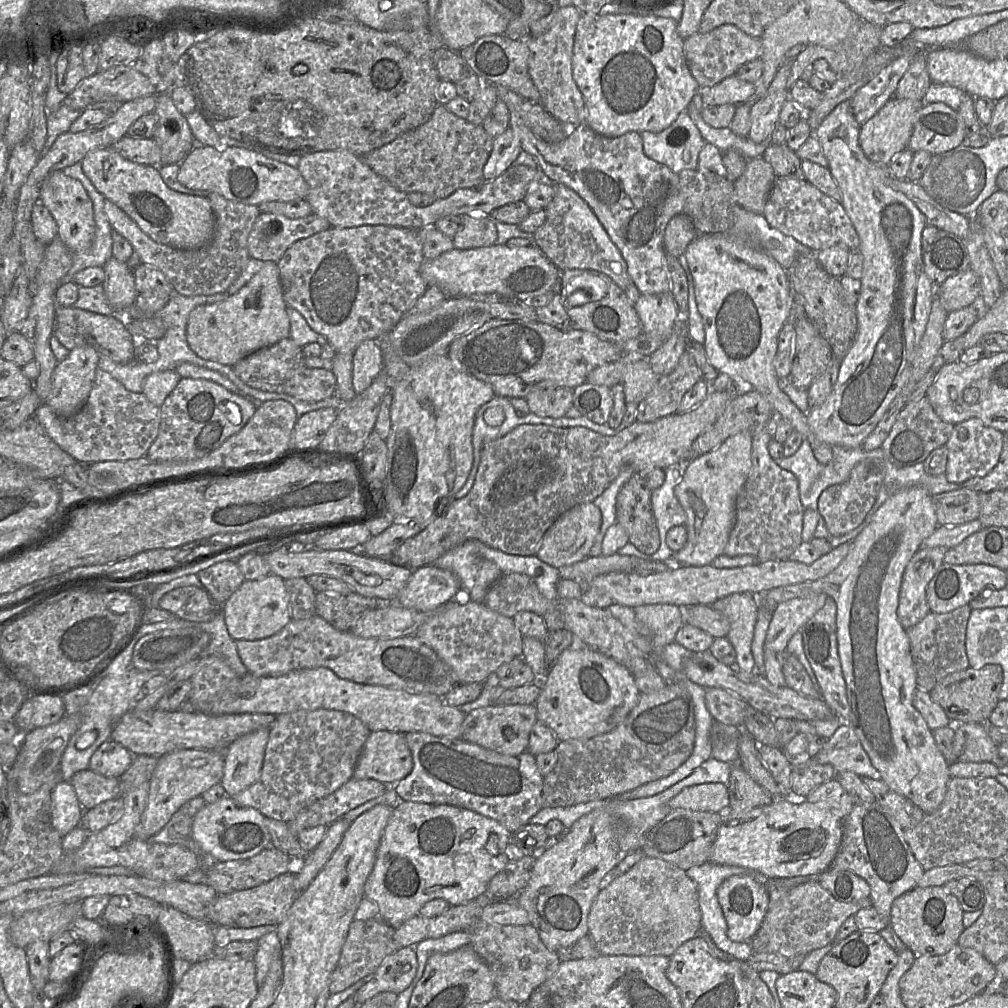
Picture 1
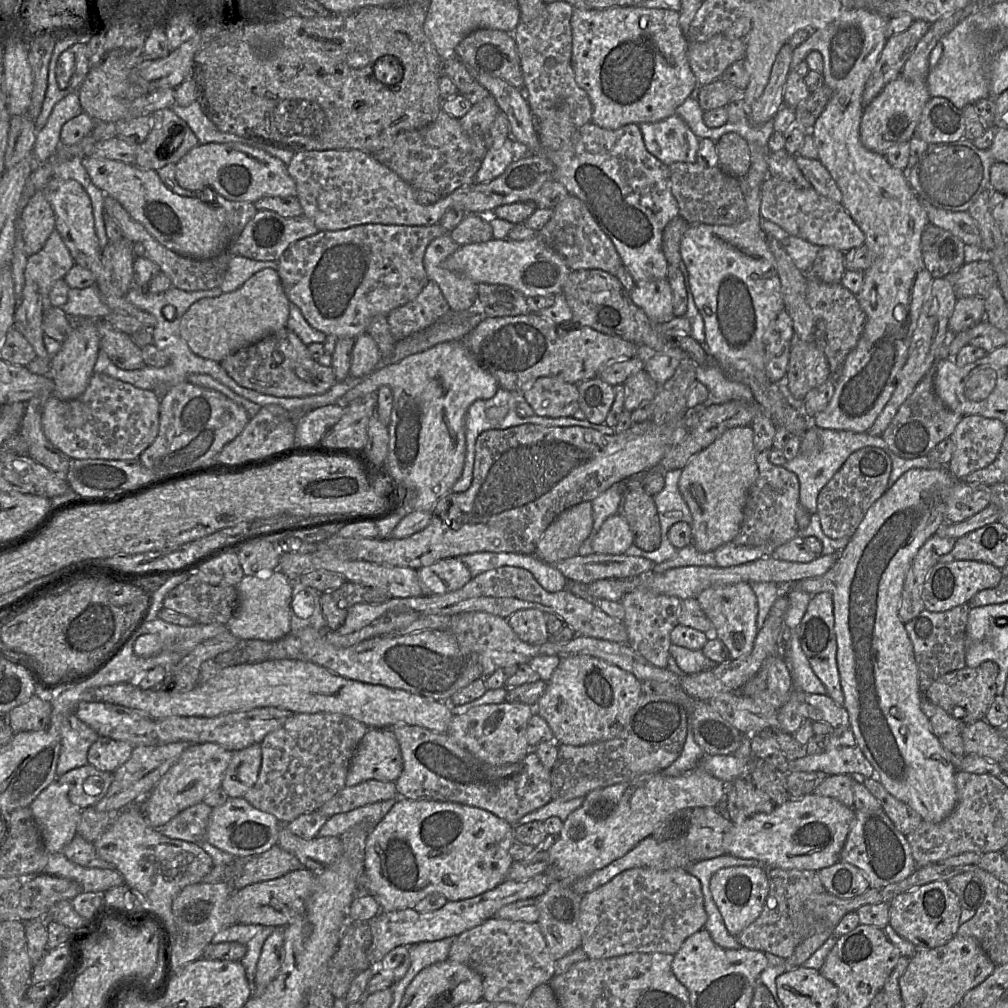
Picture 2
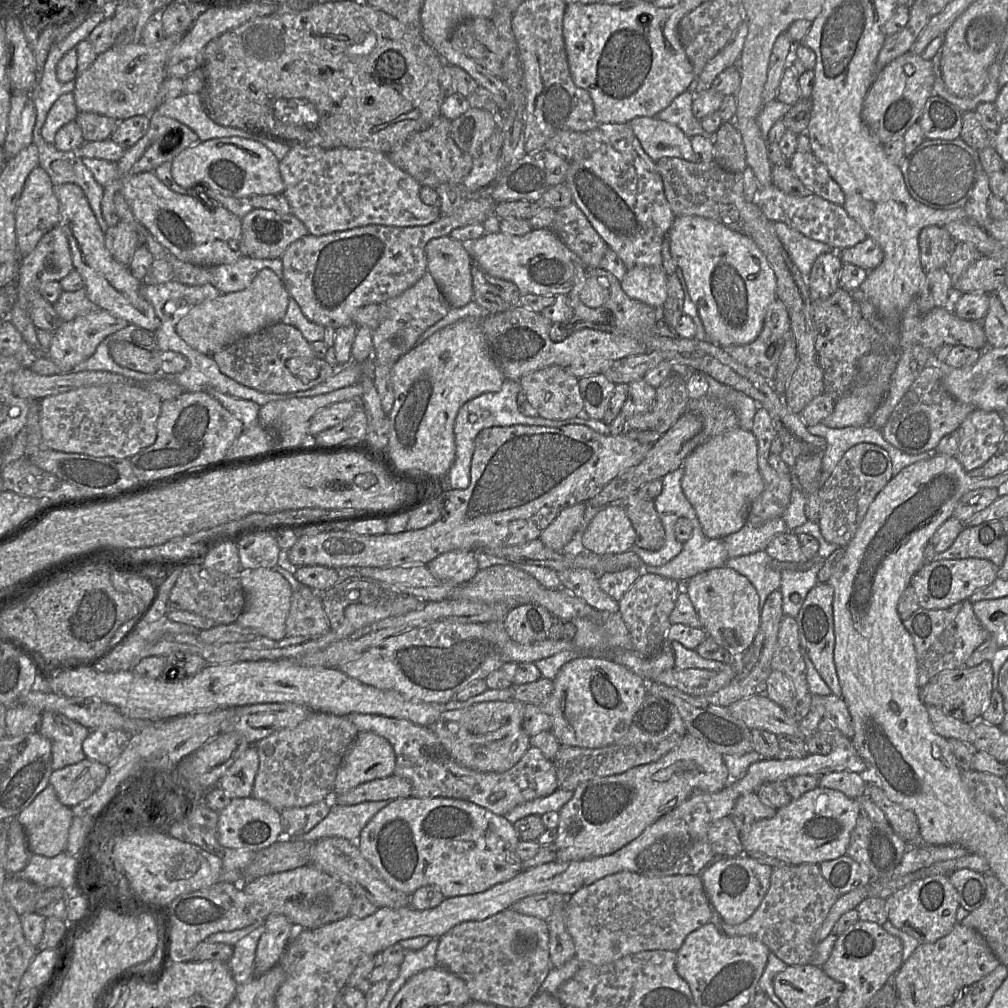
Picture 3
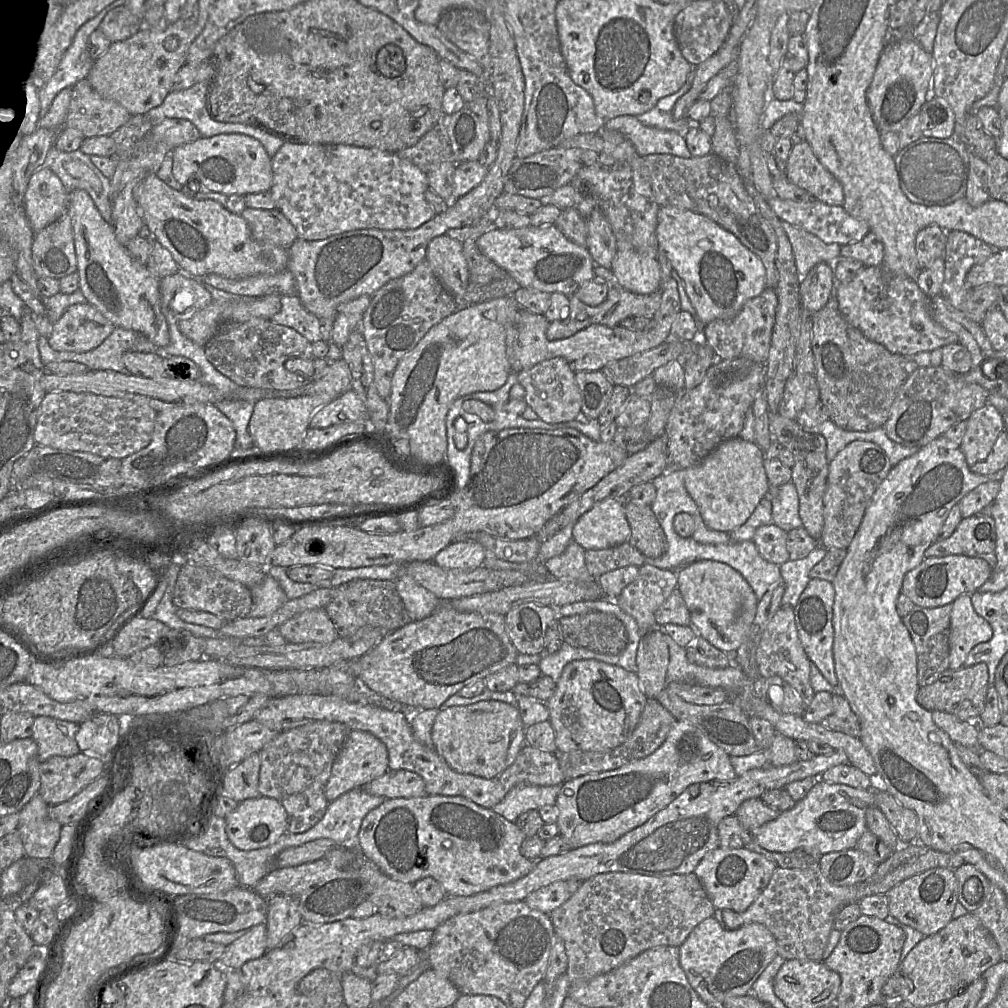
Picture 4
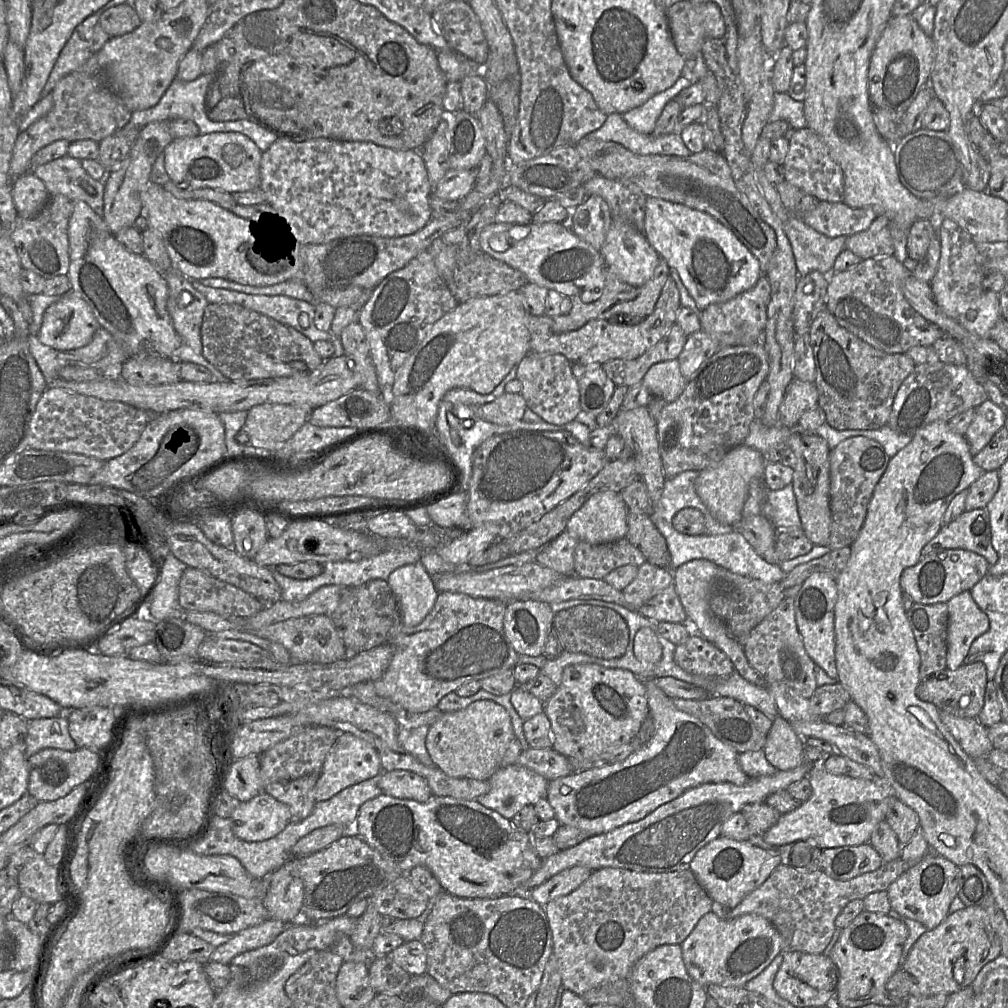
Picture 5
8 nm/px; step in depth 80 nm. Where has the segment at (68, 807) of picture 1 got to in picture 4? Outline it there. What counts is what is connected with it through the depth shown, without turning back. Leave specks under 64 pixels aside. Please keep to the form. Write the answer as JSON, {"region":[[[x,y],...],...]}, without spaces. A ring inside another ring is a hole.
{"region":[[[37,794],[19,812],[17,830],[28,857],[51,858],[59,841],[63,826],[50,818],[49,808],[50,805]]]}

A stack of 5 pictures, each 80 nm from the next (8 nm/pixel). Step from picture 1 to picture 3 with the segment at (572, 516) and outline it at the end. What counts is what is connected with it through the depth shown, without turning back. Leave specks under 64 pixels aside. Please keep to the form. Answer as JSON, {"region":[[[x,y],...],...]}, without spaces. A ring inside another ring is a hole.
{"region":[[[578,503],[563,509],[544,529],[539,539],[555,552],[562,552],[573,539],[586,510],[586,503]]]}

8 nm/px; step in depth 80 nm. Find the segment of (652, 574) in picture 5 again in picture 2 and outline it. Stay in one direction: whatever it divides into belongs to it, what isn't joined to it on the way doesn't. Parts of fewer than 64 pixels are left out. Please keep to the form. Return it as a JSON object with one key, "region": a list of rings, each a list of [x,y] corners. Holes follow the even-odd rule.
{"region":[[[645,588],[632,589],[621,599],[625,610],[623,624],[628,634],[628,645],[654,666],[667,668],[669,647],[672,644],[670,634],[679,624],[678,612],[680,600],[674,596],[659,594]]]}

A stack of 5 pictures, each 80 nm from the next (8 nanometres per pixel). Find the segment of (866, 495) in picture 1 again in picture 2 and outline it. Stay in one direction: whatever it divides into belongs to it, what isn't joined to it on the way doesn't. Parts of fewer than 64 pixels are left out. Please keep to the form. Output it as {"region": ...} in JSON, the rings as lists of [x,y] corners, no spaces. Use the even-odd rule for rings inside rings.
{"region":[[[868,446],[853,452],[818,495],[816,514],[824,534],[832,539],[852,537],[868,509],[888,489],[891,470],[891,457],[881,448]]]}

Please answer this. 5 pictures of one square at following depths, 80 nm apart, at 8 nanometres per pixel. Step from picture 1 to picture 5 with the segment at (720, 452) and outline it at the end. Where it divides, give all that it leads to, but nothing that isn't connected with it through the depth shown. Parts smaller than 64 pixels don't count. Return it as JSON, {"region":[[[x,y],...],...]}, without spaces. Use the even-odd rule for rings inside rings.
{"region":[[[745,444],[730,449],[717,463],[699,472],[695,490],[710,513],[722,524],[736,526],[743,518],[743,507],[752,481],[763,480],[766,454]]]}

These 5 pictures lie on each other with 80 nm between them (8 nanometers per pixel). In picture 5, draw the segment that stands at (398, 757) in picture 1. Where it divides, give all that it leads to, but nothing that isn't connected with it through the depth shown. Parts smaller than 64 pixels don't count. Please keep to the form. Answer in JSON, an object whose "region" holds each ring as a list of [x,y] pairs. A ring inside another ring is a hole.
{"region":[[[340,733],[325,758],[314,787],[314,797],[317,802],[328,800],[341,790],[382,772],[379,754],[370,743],[352,733]]]}

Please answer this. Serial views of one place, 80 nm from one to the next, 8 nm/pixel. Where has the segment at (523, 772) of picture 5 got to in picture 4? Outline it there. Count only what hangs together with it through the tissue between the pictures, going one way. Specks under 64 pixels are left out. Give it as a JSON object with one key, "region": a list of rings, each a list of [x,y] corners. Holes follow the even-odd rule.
{"region":[[[519,785],[512,788],[498,804],[492,807],[492,810],[514,822],[520,814],[526,811],[554,806],[559,790],[560,785]]]}

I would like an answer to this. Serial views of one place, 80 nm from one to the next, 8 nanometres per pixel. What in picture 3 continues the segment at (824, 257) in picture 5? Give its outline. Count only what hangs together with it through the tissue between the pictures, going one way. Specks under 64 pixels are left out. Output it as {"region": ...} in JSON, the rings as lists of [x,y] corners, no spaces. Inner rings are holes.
{"region":[[[773,222],[772,226],[790,260],[804,277],[809,275],[819,255],[834,251],[828,244],[810,239],[785,223]]]}

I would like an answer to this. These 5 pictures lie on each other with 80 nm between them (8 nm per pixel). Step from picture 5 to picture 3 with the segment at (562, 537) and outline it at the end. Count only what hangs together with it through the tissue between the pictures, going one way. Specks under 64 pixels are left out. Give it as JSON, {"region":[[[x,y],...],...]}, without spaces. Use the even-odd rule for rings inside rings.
{"region":[[[569,569],[557,572],[561,588],[584,600],[593,608],[609,613],[617,613],[619,604],[599,586],[599,574],[589,569]]]}

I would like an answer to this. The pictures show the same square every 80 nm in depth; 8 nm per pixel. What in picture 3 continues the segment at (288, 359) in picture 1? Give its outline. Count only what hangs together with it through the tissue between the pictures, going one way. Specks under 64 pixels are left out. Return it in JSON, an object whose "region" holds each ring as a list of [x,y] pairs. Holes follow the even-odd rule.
{"region":[[[282,322],[236,340],[215,353],[212,358],[219,370],[237,383],[260,392],[273,394],[287,394],[311,389],[334,376],[337,370],[325,360],[314,356],[311,344],[297,328]],[[291,358],[311,360],[318,369],[317,378],[303,383],[286,367],[286,361]]]}

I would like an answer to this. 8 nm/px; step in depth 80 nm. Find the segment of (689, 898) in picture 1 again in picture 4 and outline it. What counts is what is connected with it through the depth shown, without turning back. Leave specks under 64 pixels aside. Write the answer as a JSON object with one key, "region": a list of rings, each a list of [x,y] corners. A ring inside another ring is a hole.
{"region":[[[624,872],[597,874],[581,883],[579,889],[550,914],[557,937],[562,939],[568,958],[566,971],[570,985],[606,974],[642,952],[660,946],[680,947],[703,920],[714,916],[715,908],[694,873],[651,877]]]}

